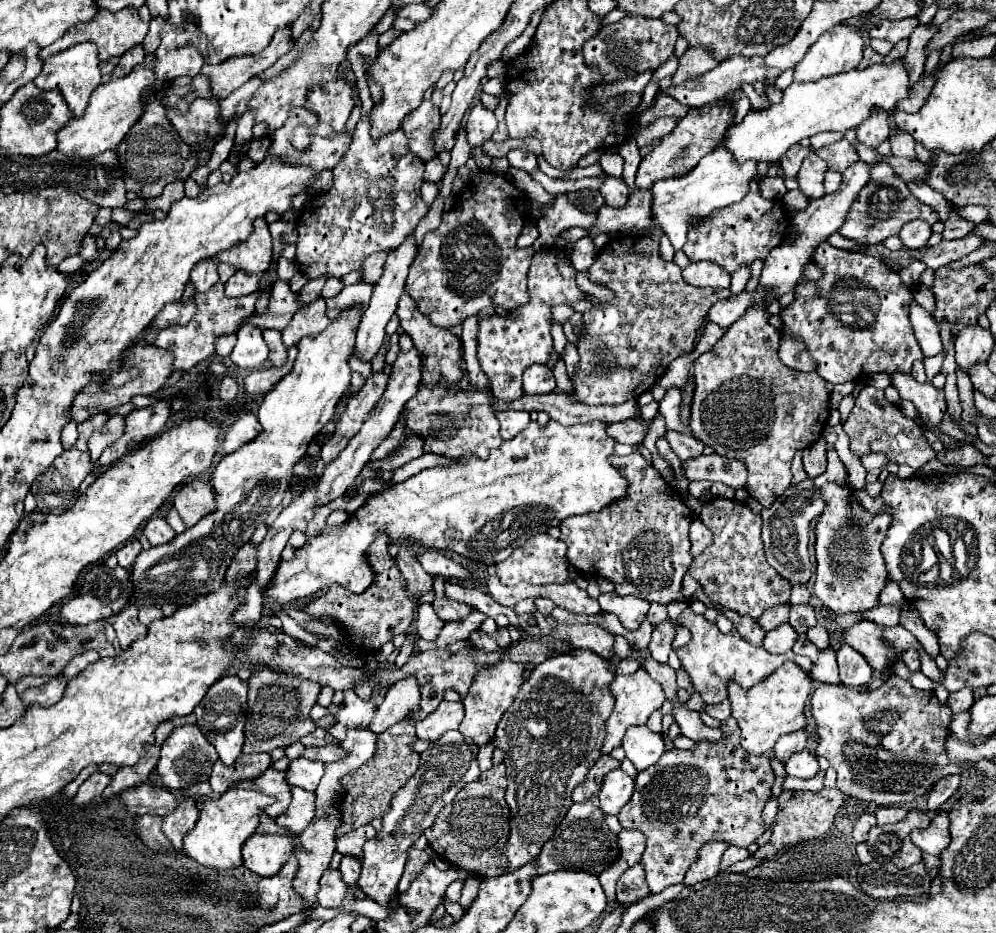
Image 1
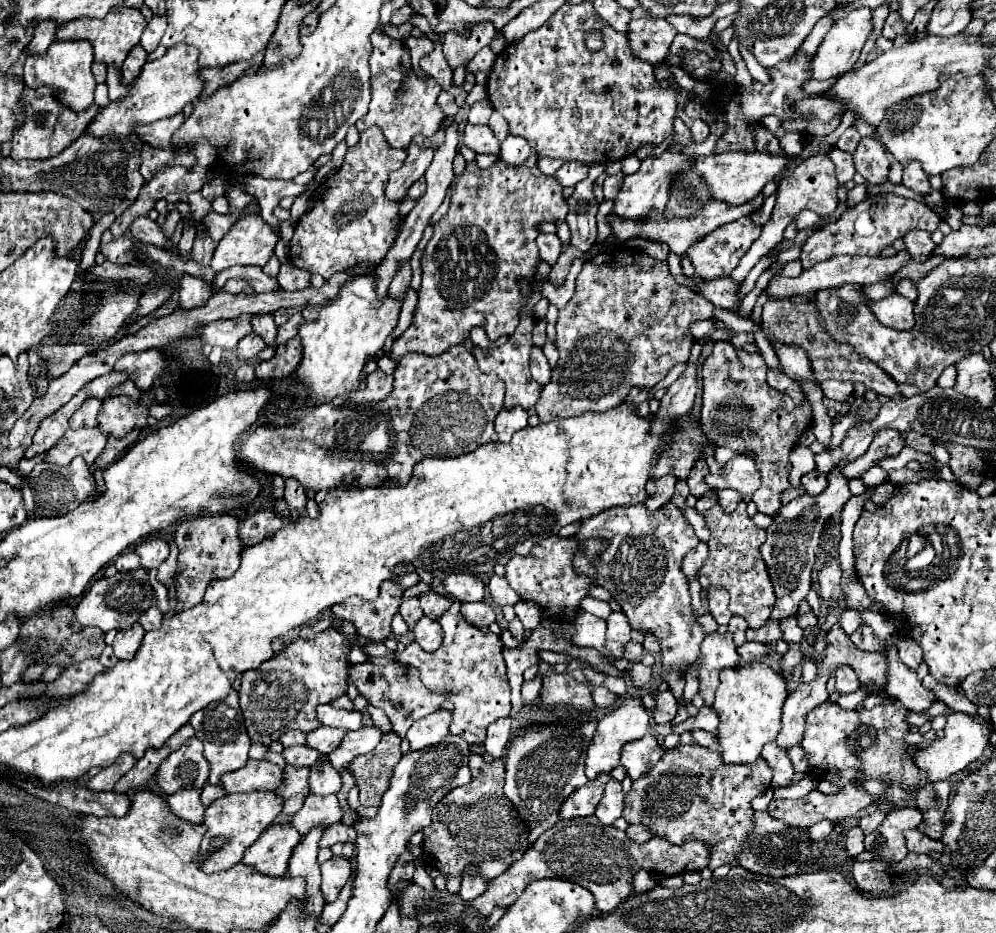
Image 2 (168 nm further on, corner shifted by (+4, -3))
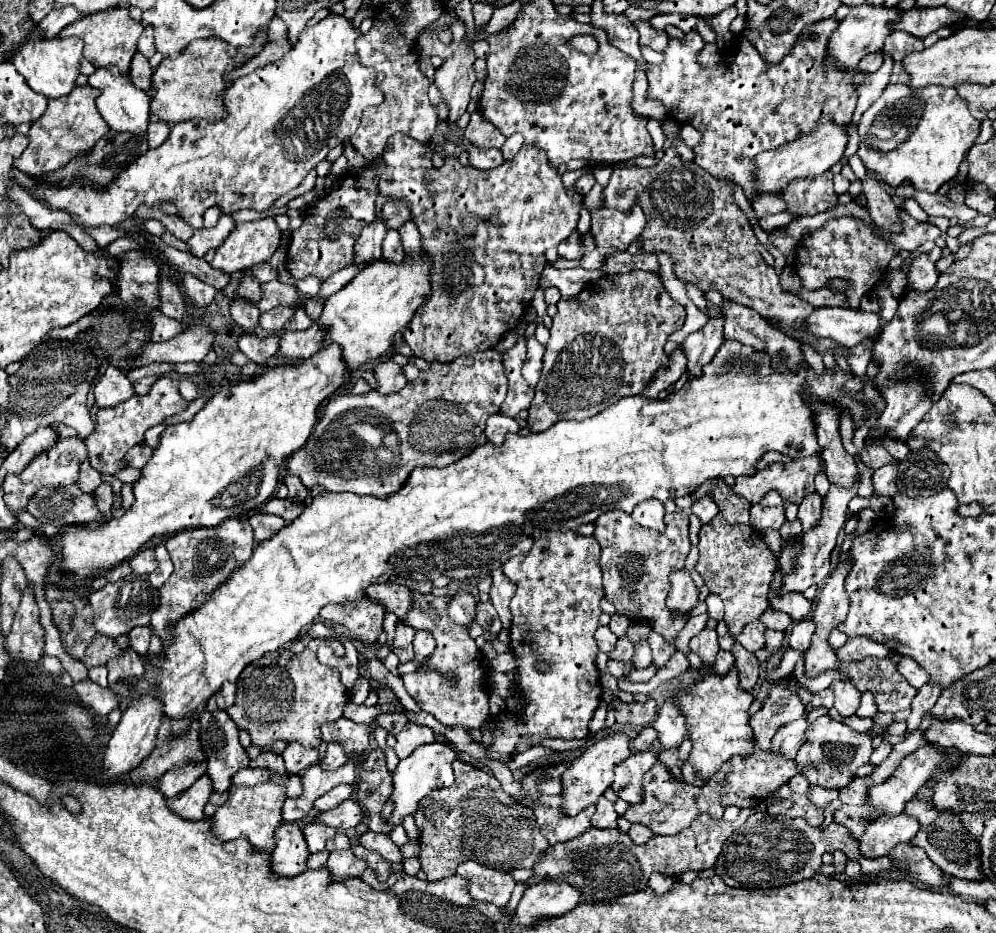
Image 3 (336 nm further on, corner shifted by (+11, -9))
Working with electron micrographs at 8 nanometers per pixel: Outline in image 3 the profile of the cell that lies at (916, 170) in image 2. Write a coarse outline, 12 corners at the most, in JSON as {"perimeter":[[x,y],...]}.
{"perimeter":[[895,190],[903,198],[913,198],[929,216],[957,218],[969,224],[977,212],[963,202],[953,202],[941,194]]}

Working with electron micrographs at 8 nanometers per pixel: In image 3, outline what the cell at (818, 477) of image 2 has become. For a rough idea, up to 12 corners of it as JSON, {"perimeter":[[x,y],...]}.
{"perimeter":[[817,492],[805,496],[797,518],[803,532],[817,526],[821,518],[821,498]]}

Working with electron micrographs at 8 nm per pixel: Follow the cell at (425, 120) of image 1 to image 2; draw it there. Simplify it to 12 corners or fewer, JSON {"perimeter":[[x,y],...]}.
{"perimeter":[[372,34],[372,100],[356,122],[374,124],[392,148],[416,134],[432,136],[446,116],[436,80],[416,74],[396,102],[410,50]]}

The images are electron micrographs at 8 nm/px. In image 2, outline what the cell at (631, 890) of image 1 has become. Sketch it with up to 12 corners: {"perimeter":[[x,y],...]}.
{"perimeter":[[638,870],[632,878],[632,894],[652,888],[652,878],[646,870]]}

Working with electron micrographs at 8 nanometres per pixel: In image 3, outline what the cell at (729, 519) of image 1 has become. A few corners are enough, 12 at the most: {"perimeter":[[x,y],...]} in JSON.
{"perimeter":[[721,514],[695,568],[731,636],[769,606],[777,562],[753,526]]}

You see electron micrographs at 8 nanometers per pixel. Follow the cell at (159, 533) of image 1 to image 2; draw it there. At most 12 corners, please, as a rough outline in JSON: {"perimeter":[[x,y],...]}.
{"perimeter":[[148,536],[136,552],[142,568],[158,568],[168,558],[168,542]]}

